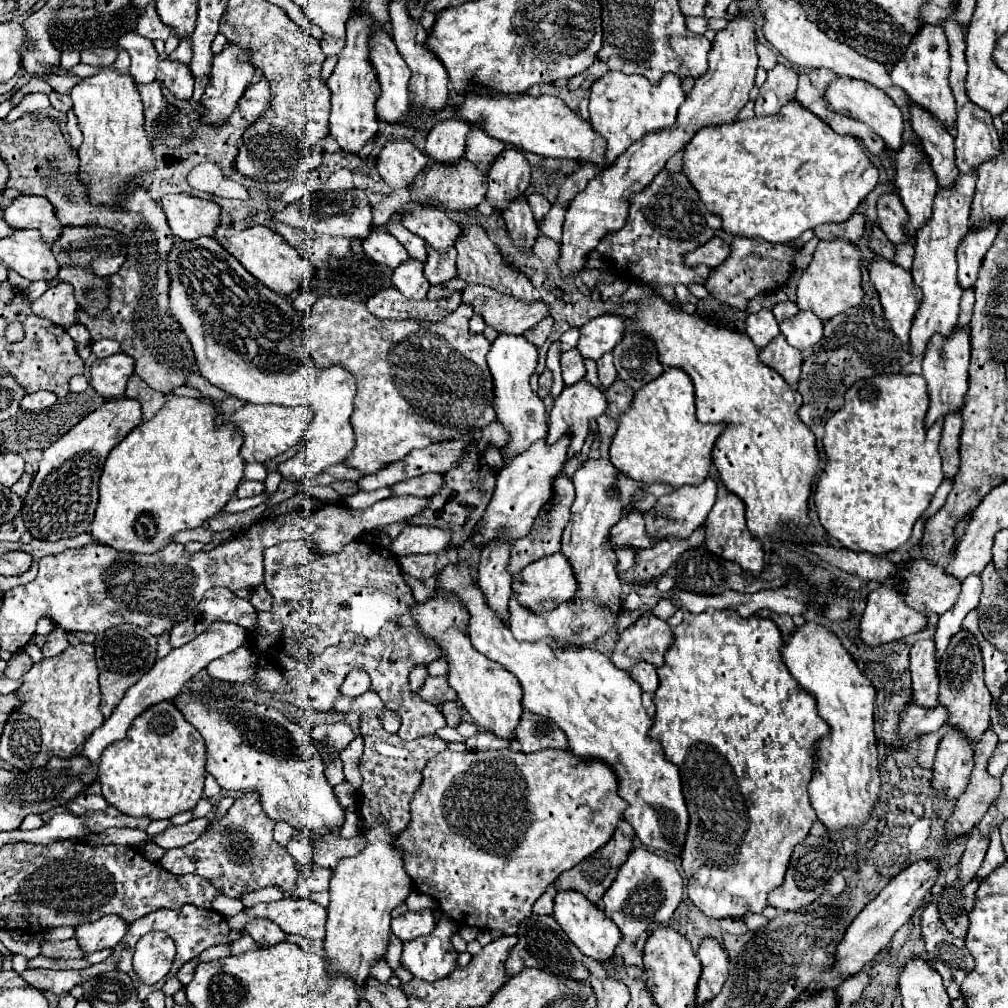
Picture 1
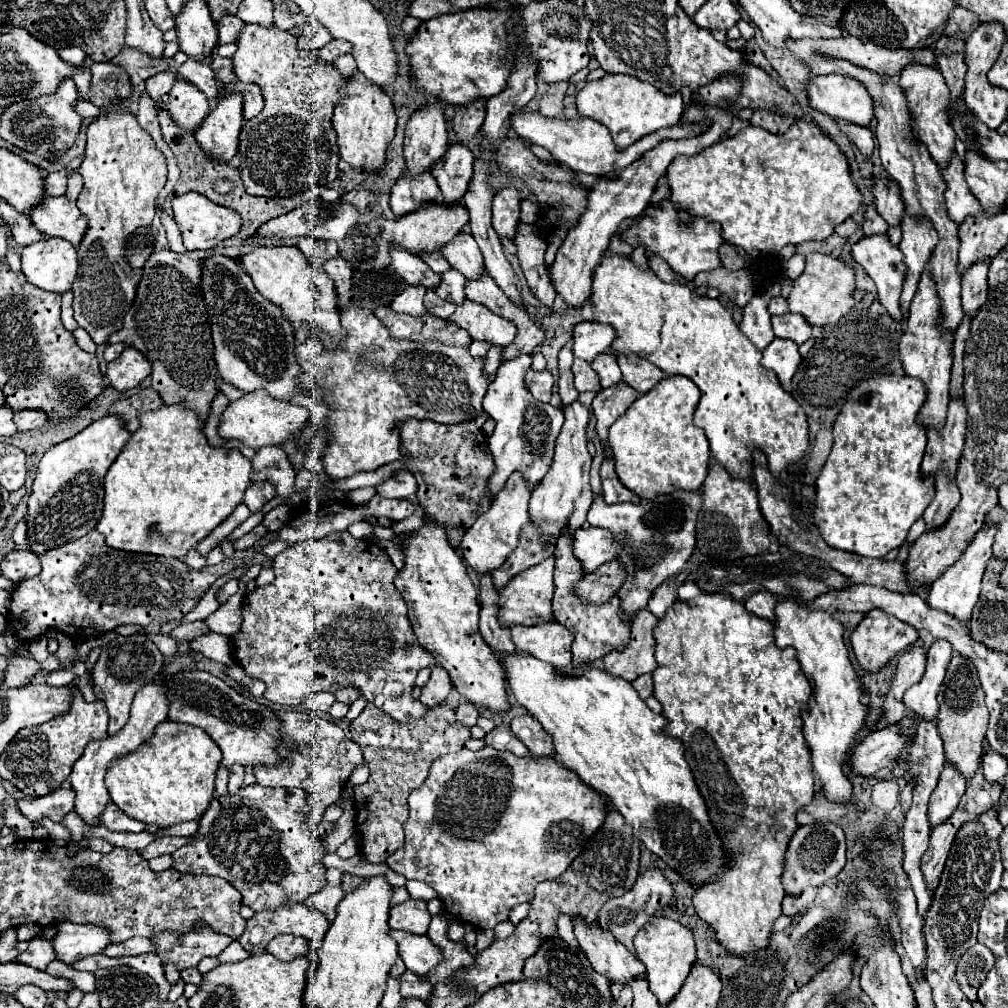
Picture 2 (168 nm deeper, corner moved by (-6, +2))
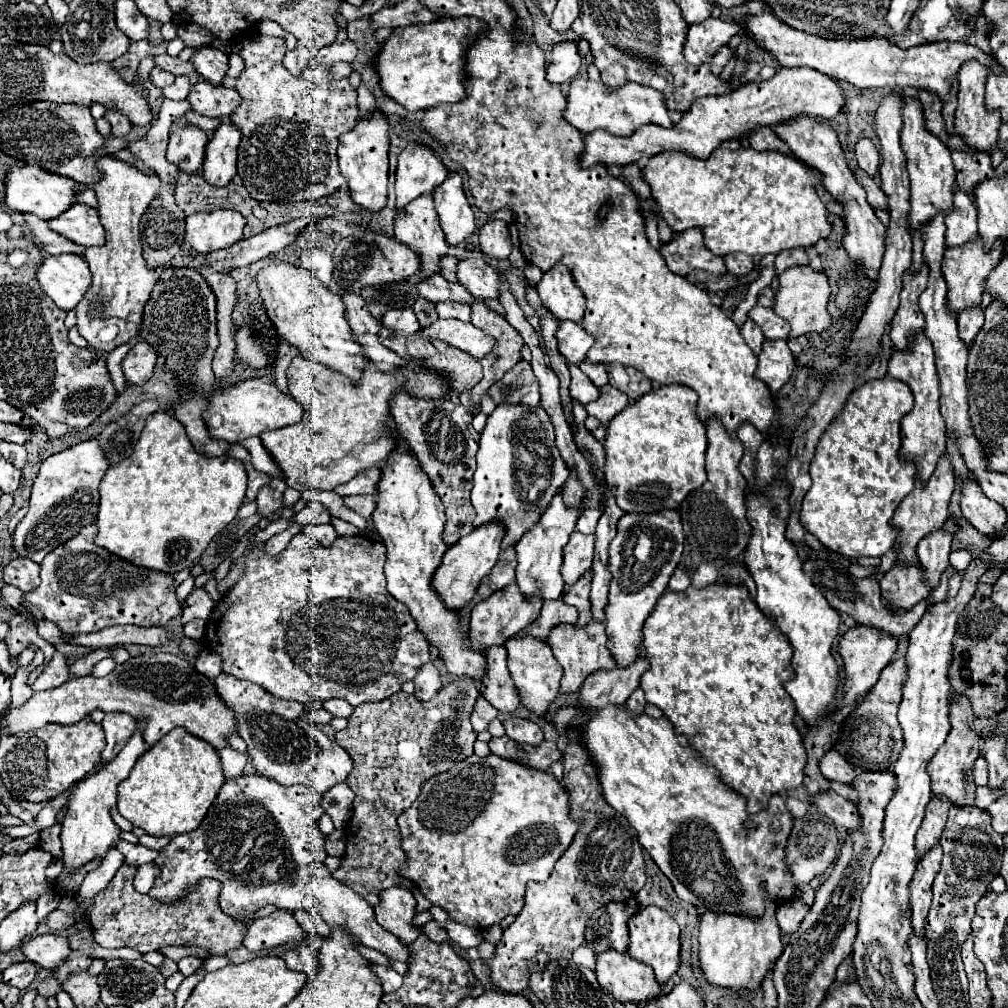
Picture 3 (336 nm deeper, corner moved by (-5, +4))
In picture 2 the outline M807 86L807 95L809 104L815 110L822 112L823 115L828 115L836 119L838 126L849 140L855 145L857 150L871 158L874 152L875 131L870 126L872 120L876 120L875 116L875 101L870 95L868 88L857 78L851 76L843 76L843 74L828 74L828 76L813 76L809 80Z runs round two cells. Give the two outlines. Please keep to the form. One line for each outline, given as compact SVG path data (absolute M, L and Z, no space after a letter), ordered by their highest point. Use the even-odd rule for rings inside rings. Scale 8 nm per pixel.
M828 74L828 76L813 76L807 86L809 104L815 110L822 112L834 119L846 120L853 124L870 126L876 120L875 101L868 88L857 78L843 76L843 74Z
M836 119L838 126L849 140L855 145L857 150L865 155L867 158L871 158L874 152L875 144L875 131L867 126L859 124L853 124L846 120Z

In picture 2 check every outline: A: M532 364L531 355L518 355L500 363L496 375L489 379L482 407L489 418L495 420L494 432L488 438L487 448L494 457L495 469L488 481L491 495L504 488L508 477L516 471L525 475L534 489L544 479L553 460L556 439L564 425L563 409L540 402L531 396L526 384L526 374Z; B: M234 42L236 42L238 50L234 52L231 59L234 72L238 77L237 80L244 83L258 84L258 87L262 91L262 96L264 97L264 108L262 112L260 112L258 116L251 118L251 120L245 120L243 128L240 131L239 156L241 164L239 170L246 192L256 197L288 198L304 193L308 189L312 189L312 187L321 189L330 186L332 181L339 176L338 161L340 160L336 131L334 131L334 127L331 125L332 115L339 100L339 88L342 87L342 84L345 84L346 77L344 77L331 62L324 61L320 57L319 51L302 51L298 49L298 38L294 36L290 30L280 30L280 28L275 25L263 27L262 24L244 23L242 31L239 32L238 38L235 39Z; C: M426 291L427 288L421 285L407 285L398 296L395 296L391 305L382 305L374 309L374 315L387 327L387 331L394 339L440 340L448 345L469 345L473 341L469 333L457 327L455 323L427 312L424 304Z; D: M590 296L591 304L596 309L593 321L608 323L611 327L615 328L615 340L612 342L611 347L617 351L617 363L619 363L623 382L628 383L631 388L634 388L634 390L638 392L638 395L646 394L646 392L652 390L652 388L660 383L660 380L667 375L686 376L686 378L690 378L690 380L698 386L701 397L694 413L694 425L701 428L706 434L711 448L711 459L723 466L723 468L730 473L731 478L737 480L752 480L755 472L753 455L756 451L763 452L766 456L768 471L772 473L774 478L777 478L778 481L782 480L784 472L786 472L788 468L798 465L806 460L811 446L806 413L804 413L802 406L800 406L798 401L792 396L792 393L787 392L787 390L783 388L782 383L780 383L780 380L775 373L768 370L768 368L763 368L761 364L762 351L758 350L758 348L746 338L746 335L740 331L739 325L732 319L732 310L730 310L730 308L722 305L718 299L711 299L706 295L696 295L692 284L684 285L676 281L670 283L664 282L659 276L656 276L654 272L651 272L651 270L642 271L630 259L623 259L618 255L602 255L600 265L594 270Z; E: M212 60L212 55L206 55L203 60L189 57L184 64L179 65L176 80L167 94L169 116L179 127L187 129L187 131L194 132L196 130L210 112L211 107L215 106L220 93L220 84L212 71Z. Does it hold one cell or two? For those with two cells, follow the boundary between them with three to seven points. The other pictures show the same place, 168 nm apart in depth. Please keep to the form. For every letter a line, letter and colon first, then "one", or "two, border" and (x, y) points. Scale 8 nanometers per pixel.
A: one
B: one
C: two, border (391, 305), (393, 309), (404, 314), (422, 315), (427, 313)
D: two, border (617, 354), (634, 352), (642, 355), (667, 374)
E: two, border (177, 77), (182, 77), (194, 84), (205, 95), (211, 106)

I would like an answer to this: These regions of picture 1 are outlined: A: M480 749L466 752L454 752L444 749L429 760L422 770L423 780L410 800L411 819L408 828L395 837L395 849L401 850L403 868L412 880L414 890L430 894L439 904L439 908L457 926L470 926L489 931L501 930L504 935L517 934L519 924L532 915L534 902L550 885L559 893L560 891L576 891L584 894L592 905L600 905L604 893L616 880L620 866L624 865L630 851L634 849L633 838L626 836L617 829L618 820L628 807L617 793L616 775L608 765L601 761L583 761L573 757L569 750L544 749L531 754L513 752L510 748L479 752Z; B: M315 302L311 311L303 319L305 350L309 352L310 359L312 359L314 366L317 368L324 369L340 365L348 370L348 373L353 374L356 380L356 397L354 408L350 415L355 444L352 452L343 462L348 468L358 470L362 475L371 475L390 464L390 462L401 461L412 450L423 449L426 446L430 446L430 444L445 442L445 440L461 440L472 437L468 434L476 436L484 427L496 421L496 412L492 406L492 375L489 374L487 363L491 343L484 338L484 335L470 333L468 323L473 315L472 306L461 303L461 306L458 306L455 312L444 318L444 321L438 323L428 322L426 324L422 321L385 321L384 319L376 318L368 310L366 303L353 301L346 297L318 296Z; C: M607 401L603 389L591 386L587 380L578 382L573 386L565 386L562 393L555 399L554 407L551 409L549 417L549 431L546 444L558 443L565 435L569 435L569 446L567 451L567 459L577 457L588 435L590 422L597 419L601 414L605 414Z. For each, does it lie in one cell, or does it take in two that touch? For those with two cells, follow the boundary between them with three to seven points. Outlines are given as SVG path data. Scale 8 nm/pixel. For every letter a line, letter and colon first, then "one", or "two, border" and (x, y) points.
A: two, border (617, 829), (602, 845), (563, 871), (553, 881), (553, 884)
B: one
C: one

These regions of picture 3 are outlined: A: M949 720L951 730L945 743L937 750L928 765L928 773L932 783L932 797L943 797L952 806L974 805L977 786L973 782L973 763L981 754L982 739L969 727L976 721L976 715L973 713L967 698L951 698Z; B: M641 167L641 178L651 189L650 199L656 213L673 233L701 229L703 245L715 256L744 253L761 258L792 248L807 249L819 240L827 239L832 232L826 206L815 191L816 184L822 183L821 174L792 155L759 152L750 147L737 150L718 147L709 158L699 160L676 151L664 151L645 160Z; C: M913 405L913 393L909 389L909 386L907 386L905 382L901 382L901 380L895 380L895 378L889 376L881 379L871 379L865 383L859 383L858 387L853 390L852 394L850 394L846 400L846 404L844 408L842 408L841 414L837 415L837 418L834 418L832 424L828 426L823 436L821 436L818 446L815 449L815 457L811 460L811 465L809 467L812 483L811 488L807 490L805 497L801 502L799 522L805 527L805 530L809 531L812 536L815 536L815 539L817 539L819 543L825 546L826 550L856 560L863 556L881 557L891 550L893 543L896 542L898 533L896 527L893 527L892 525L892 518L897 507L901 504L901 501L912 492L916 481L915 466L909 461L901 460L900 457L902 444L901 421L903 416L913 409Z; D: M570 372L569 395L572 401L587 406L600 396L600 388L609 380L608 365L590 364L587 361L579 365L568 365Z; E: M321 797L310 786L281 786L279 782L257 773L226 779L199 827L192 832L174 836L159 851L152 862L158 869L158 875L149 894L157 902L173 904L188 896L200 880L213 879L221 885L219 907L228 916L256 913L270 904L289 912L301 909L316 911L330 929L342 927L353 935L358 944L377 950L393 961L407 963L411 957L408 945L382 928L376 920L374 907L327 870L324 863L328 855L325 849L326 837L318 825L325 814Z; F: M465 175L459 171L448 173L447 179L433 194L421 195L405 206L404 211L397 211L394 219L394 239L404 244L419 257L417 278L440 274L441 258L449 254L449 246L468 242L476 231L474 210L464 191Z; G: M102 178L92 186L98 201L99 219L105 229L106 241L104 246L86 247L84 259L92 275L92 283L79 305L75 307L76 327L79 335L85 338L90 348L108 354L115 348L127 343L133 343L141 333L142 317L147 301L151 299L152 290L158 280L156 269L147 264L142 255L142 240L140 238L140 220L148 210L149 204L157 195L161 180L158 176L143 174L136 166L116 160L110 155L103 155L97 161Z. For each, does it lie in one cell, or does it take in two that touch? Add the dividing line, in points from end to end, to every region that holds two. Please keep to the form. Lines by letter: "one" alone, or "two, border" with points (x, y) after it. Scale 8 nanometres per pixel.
A: one
B: one
C: one
D: two, border (578, 365), (587, 377), (599, 389)
E: one
F: two, border (432, 194), (436, 217), (444, 233), (444, 240), (449, 245)
G: one

